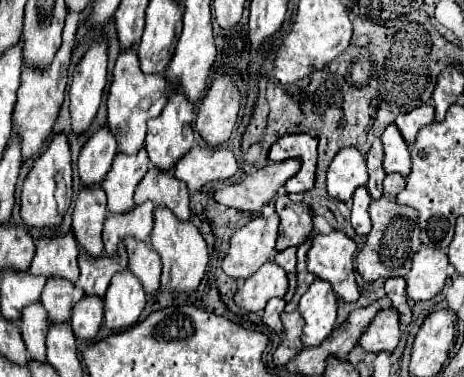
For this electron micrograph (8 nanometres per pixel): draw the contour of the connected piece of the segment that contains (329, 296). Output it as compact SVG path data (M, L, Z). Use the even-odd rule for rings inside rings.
M316 278L308 292L300 298L298 310L306 322L302 332L304 346L318 346L324 338L330 336L334 328L338 296L332 286L326 284L326 280Z

